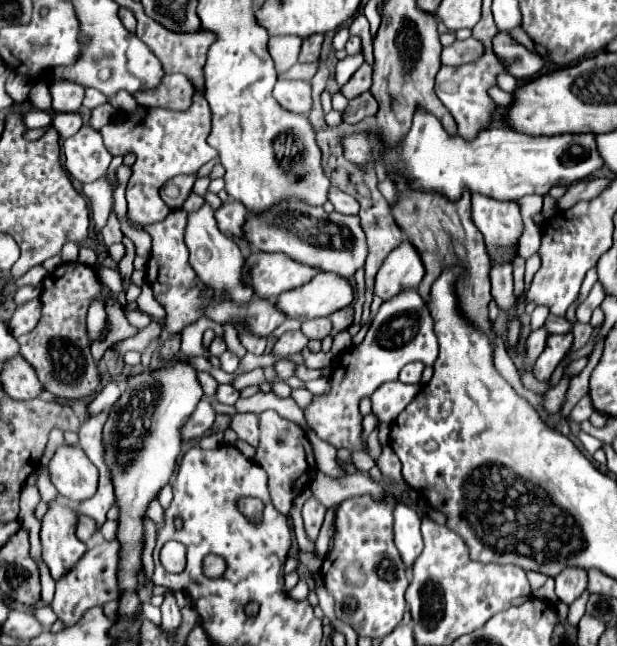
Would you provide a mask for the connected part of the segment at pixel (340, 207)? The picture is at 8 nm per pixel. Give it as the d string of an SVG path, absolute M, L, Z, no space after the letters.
M332 187L332 189L330 189L330 203L334 205L334 209L336 209L338 213L344 213L344 215L356 215L358 209L360 209L358 201L356 201L352 195L340 191L338 187Z

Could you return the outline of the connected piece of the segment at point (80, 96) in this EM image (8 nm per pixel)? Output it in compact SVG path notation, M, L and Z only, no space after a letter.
M54 79L50 83L52 93L52 109L56 113L76 113L84 99L84 87L78 83L66 83L62 79Z

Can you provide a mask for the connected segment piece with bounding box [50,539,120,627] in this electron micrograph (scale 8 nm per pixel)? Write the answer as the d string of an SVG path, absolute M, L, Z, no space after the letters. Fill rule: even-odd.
M118 539L104 541L102 545L88 549L86 555L80 559L78 567L74 567L70 575L64 575L56 583L56 595L50 607L56 613L56 617L64 623L64 627L72 627L74 623L78 623L78 619L86 609L94 605L104 605L108 601L116 601L120 597L118 563L120 563L120 541Z

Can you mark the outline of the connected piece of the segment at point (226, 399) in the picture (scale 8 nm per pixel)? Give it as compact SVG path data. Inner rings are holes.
M218 385L218 391L214 397L224 405L234 405L236 399L240 397L240 393L232 385Z

